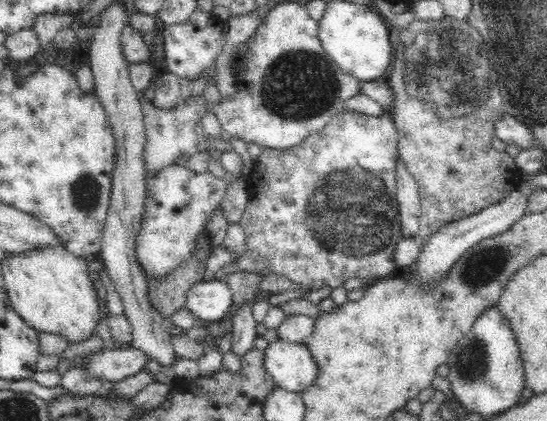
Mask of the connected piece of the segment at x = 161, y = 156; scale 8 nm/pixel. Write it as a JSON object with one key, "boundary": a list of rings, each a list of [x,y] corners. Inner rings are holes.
{"boundary":[[[141,95],[140,103],[144,112],[146,145],[144,149],[144,173],[145,177],[150,174],[157,174],[163,167],[172,165],[176,159],[182,160],[183,153],[191,153],[196,151],[197,132],[195,131],[196,124],[205,112],[211,110],[206,105],[202,96],[191,96],[176,107],[170,109],[158,109],[151,104],[144,95]]]}

